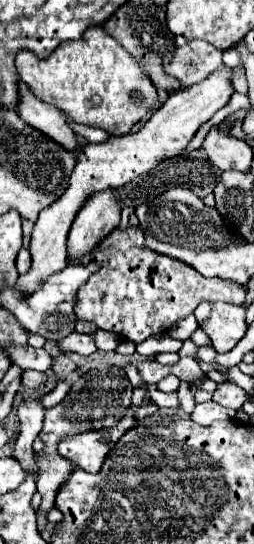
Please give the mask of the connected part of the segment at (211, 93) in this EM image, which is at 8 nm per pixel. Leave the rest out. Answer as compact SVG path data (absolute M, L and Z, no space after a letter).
M222 65L216 73L208 75L204 81L198 81L186 89L170 93L168 101L134 135L122 135L122 137L112 135L106 143L100 143L100 145L90 143L78 151L78 163L72 171L68 189L54 205L46 207L40 213L40 217L34 225L32 241L30 241L32 267L26 275L20 275L16 281L16 289L20 293L24 293L24 295L32 293L42 279L50 277L56 271L62 271L68 265L66 263L66 259L68 259L66 237L68 237L70 225L72 225L78 209L86 201L86 197L90 197L96 191L108 189L108 187L114 187L114 189L122 187L128 181L132 181L136 175L142 175L142 173L148 173L150 169L154 169L160 161L180 155L180 151L190 143L190 139L200 129L200 125L206 123L218 109L222 109L230 101L230 97L234 93L234 85L232 85L234 71L236 71L236 67Z

